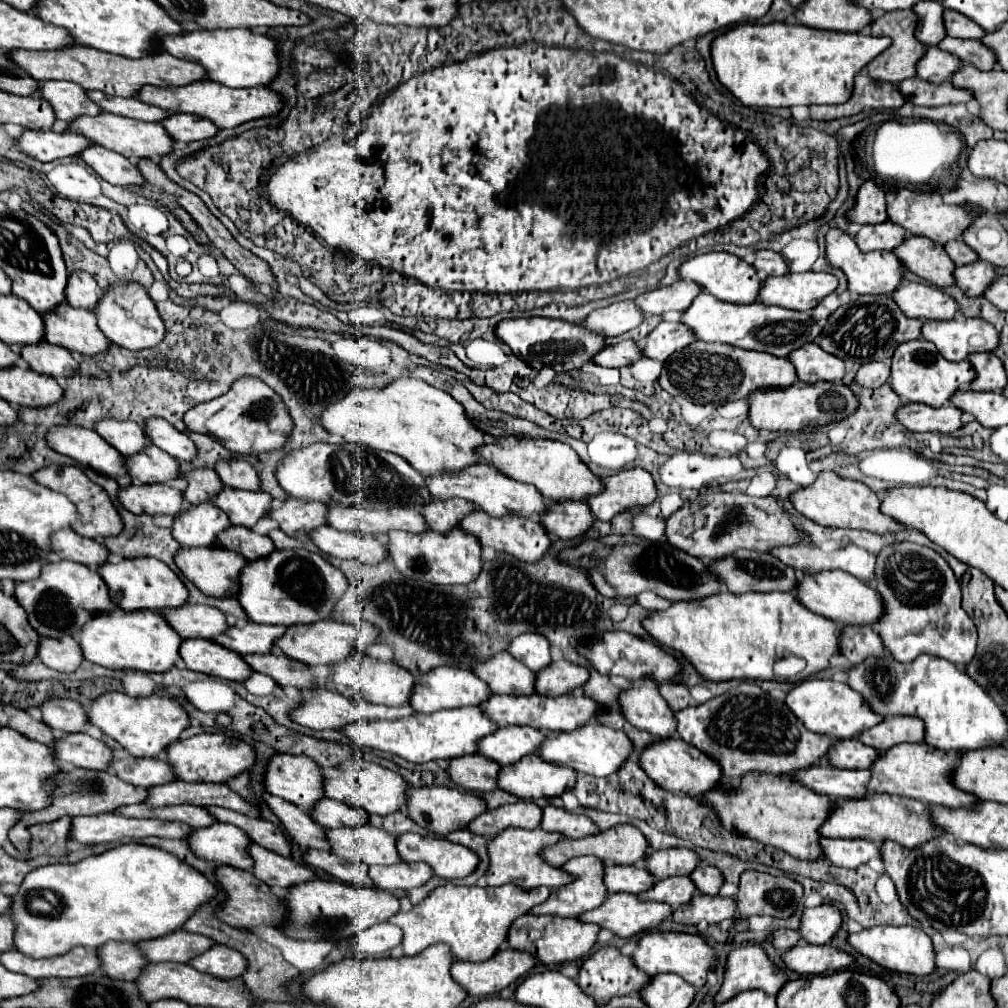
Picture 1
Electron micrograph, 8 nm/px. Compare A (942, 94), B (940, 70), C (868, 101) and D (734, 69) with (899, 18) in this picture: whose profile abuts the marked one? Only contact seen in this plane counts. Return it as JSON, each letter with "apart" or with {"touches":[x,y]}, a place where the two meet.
{"A":{"touches":[905,79]},"B":{"touches":[917,61]},"C":{"touches":[878,80]},"D":{"touches":[883,50]}}

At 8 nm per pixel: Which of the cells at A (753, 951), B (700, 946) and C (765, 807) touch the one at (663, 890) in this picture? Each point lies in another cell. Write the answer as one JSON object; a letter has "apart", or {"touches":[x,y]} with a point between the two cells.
{"A":"apart","B":"apart","C":"apart"}

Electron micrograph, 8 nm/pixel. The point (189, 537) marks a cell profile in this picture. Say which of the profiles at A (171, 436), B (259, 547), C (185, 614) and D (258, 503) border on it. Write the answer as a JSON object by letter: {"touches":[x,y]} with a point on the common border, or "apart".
{"A":"apart","B":{"touches":[221,532]},"C":"apart","D":{"touches":[223,511]}}

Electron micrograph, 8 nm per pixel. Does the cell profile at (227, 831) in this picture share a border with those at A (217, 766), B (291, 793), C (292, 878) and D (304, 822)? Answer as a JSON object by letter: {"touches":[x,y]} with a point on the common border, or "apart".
{"A":"apart","B":"apart","C":{"touches":[250,855]},"D":"apart"}

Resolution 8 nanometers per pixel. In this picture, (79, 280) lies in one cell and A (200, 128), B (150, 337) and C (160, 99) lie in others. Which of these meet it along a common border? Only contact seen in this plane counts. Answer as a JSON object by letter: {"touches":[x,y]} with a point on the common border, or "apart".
{"A":"apart","B":{"touches":[98,301]},"C":"apart"}

